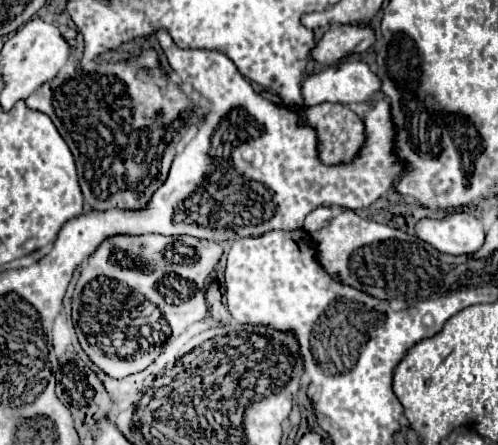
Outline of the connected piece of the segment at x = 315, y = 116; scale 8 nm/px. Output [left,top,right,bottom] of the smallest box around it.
[304,103,366,165]

